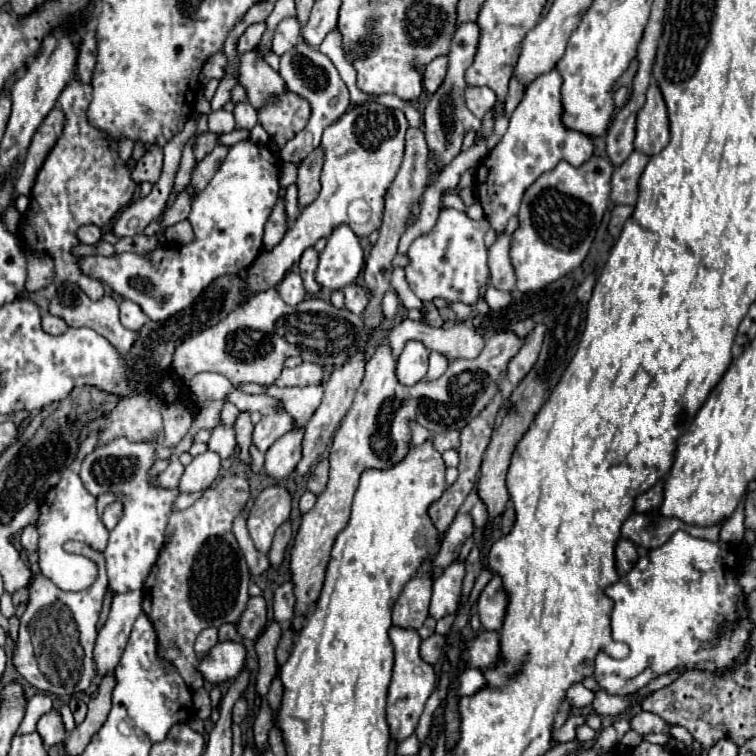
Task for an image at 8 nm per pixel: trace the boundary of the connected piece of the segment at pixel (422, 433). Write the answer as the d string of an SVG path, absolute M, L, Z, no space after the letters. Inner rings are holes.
M412 424L412 444L422 446L430 438L430 432L418 424Z

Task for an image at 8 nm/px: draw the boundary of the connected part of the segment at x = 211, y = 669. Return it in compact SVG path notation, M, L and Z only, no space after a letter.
M218 642L206 658L200 660L198 670L208 682L232 680L240 674L246 660L246 646L242 642Z

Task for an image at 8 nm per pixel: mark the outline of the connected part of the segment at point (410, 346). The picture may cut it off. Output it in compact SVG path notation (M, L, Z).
M408 342L396 364L398 380L404 386L414 386L420 382L428 372L428 356L430 352L422 346L422 342Z

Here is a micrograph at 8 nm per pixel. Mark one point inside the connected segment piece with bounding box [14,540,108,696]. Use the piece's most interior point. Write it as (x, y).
(49, 643)

